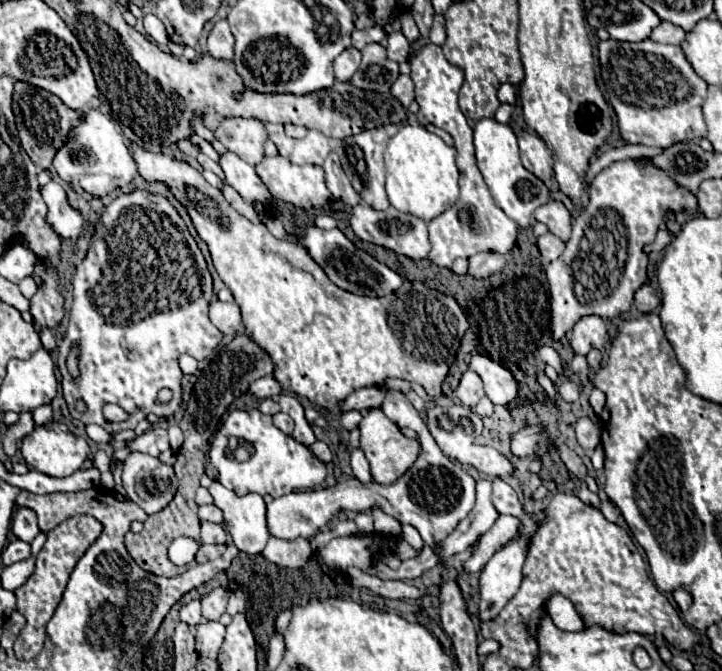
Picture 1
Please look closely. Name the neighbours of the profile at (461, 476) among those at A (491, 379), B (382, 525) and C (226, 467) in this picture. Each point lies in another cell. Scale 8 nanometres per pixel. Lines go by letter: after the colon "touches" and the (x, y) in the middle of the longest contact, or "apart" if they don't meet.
A: apart
B: touches (388, 515)
C: touches (297, 491)

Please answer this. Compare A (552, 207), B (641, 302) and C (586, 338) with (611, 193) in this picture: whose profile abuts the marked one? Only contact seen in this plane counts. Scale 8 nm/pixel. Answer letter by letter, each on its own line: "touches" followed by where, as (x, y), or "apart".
A: touches (571, 229)
B: touches (635, 292)
C: touches (587, 314)

